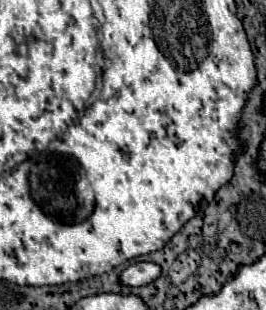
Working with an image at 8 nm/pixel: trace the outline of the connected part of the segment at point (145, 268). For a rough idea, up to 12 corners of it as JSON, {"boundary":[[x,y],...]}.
{"boundary":[[133,263],[119,275],[119,285],[143,287],[159,277],[159,265]]}

